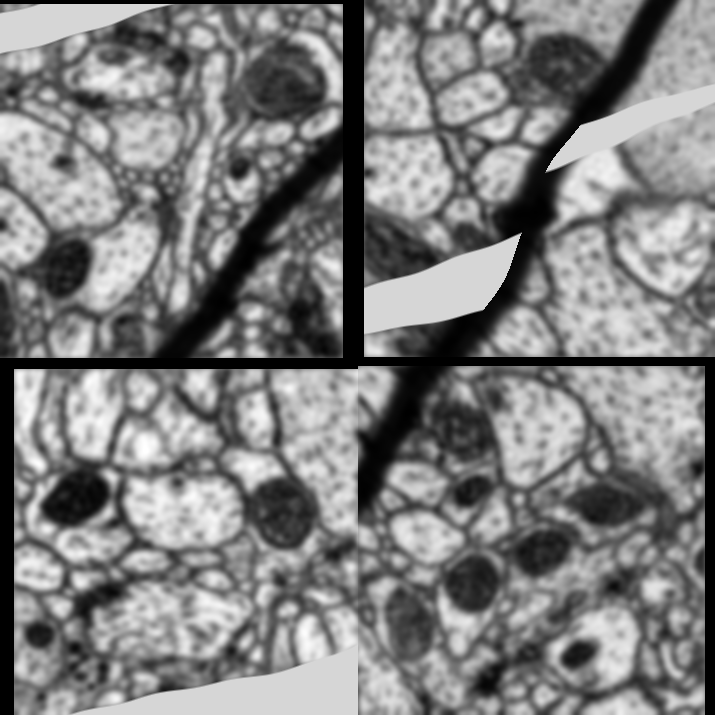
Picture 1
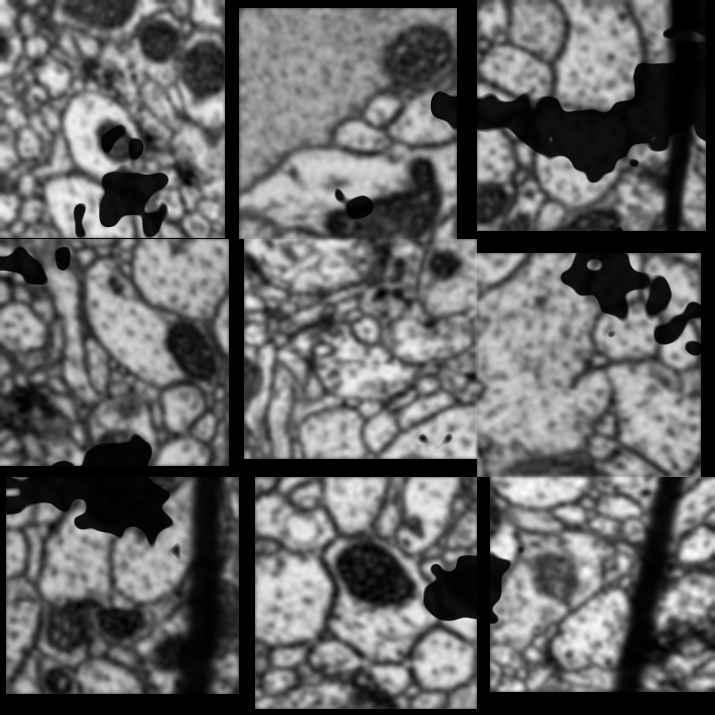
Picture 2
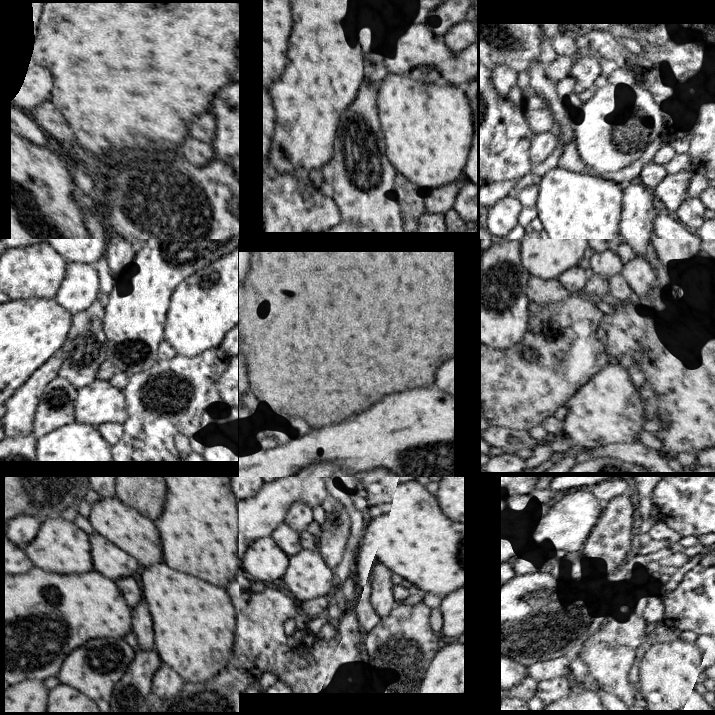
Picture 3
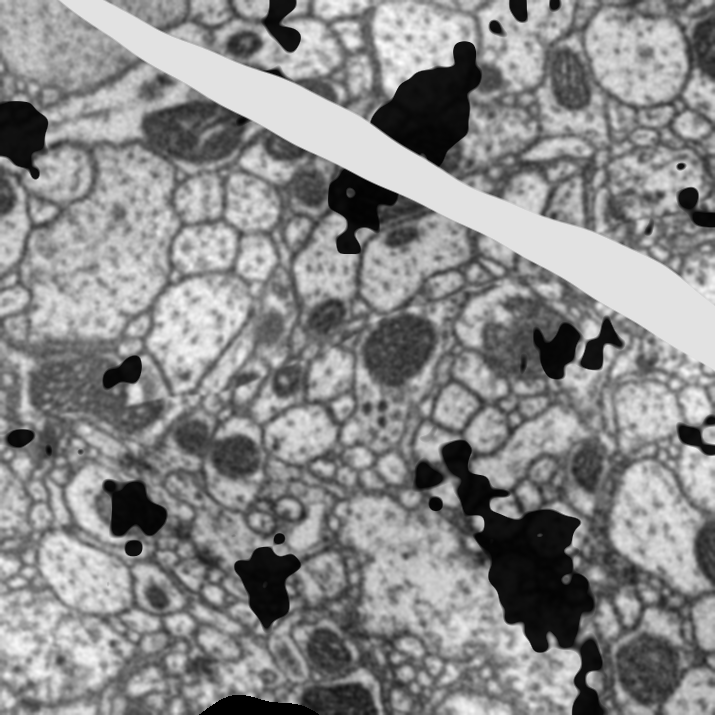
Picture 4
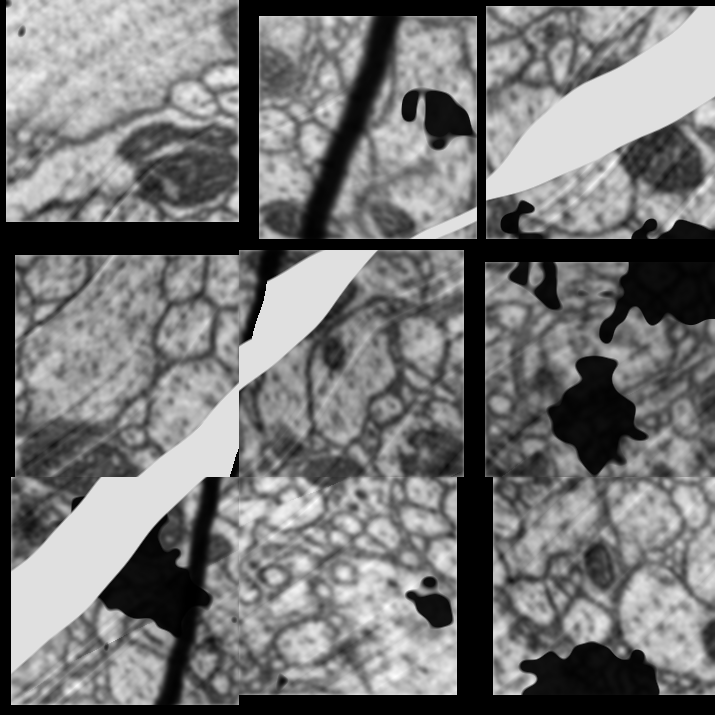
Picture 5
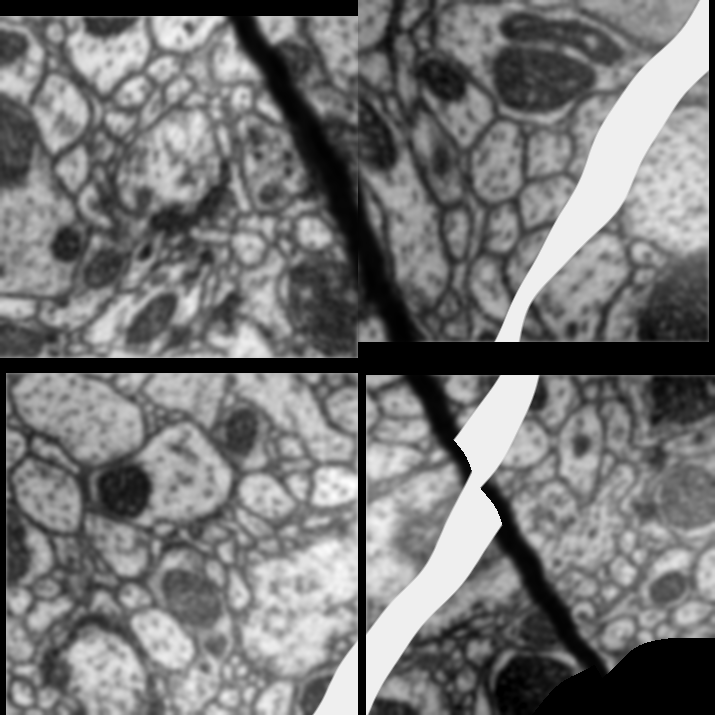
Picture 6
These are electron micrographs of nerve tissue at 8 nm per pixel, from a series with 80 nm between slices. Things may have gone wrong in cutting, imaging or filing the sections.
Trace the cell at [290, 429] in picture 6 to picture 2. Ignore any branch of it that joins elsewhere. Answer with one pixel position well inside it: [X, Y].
[686, 512]

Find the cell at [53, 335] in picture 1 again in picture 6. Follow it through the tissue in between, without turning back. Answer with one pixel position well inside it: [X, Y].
[125, 549]

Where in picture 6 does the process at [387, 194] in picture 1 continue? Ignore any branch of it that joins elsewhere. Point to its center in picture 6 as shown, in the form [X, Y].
[351, 20]

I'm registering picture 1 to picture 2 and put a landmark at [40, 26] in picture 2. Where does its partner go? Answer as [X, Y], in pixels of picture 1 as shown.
[680, 536]

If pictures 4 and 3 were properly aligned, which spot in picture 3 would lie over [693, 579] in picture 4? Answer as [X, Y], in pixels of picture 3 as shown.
[444, 573]

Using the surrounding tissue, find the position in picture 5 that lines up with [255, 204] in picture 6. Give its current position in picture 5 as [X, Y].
[515, 413]

